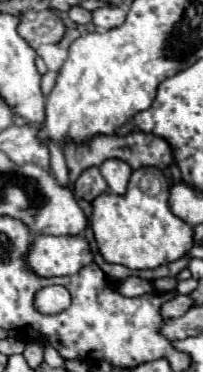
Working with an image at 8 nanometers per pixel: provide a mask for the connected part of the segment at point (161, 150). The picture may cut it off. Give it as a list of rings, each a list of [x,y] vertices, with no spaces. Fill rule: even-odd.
[[[133,132],[127,136],[97,136],[97,138],[89,140],[87,144],[69,144],[63,148],[63,152],[65,152],[67,166],[69,166],[71,184],[77,180],[77,176],[81,176],[83,170],[87,170],[91,166],[101,166],[109,158],[119,158],[119,160],[127,162],[133,170],[143,168],[143,166],[155,166],[159,170],[165,170],[175,162],[175,152],[173,152],[171,144],[163,138],[147,134],[147,132]]]

